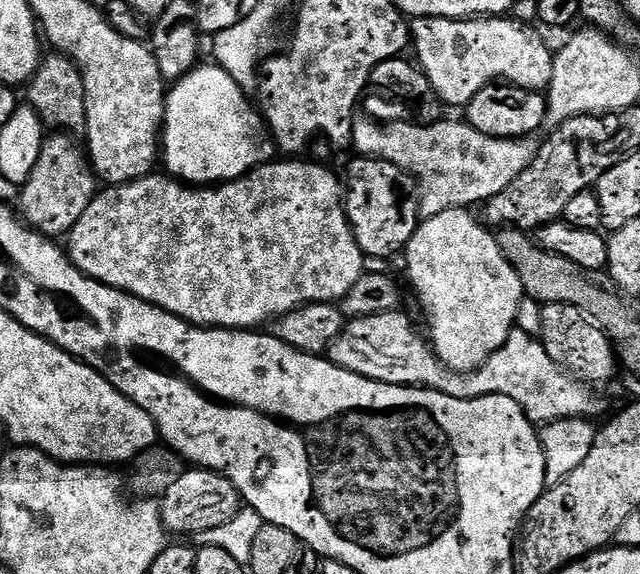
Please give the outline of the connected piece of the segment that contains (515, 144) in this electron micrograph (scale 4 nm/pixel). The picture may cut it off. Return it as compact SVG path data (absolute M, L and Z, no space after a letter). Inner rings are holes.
M360 116L351 128L351 140L356 154L393 163L418 181L421 190L419 216L426 219L450 209L482 206L493 195L505 191L535 158L537 145L534 140L490 137L459 121L444 119L434 125L391 121L382 125Z

